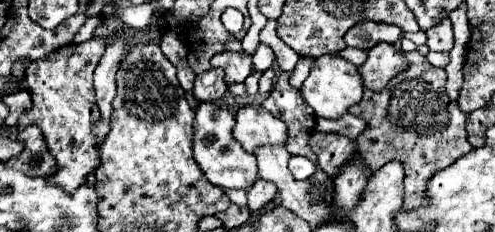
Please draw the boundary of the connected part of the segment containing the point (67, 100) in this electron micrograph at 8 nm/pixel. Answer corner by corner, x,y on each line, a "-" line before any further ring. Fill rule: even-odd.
93,36
87,42
63,46
63,50
55,50
55,54
47,54
47,58
39,62
31,62
25,70
33,106
19,118
19,130
31,124
41,128
47,150
55,158
55,172
45,180
67,194
73,194
101,162
97,136
93,132
95,124
101,120
95,104
93,70
99,64
105,44
103,38

